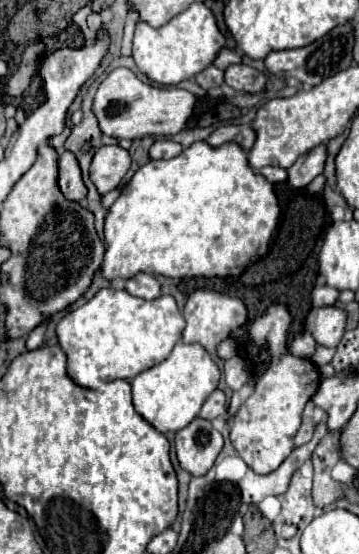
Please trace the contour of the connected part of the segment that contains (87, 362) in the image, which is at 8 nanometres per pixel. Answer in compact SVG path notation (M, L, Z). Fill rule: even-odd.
M101 289L93 299L89 299L85 305L77 307L75 311L69 311L59 323L57 323L57 339L61 349L67 355L67 375L81 387L97 389L101 383L125 379L131 381L141 371L165 361L173 349L173 345L181 339L185 319L175 307L175 299L171 295L161 295L153 301L145 301L139 297L129 295L125 289Z

